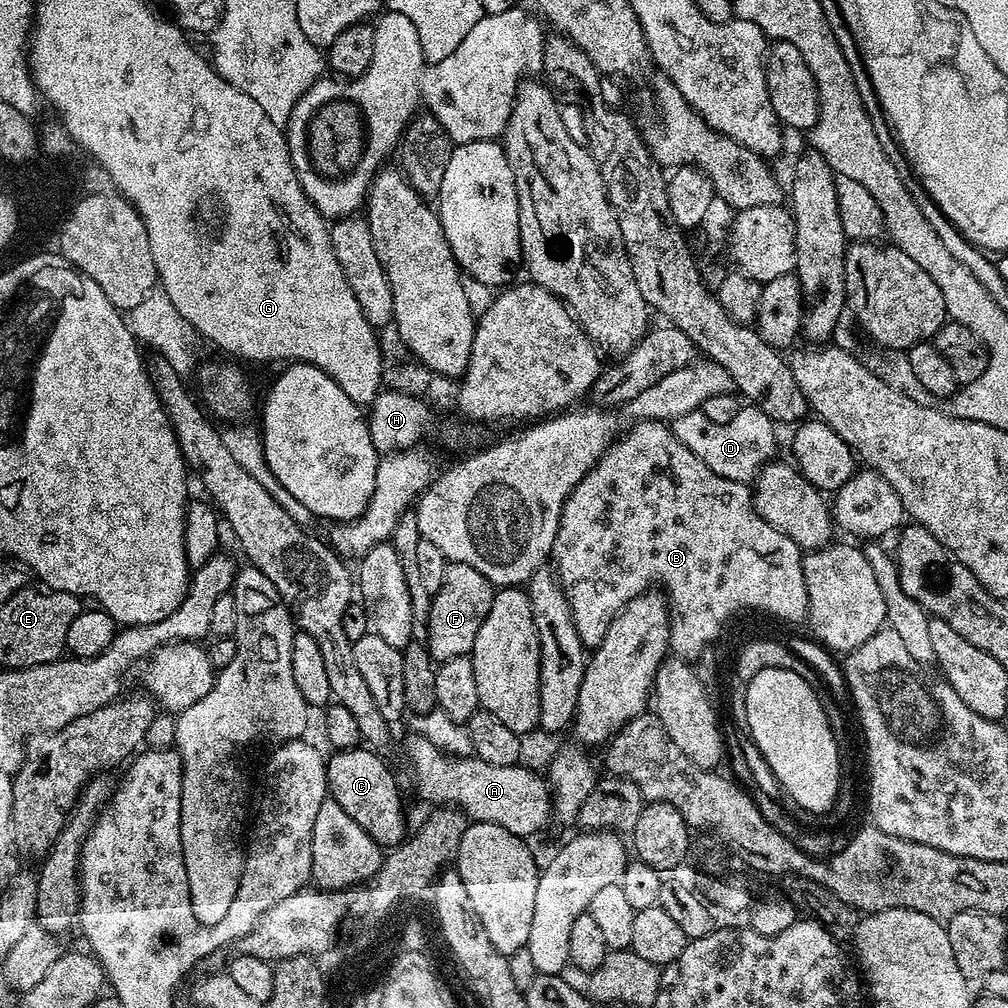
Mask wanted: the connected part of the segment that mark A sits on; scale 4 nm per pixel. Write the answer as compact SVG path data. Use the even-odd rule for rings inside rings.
M413 735L408 744L408 760L412 763L412 772L416 775L416 788L424 800L429 800L432 806L455 806L468 817L469 821L490 822L510 830L510 834L532 838L535 832L540 832L553 819L552 789L548 787L547 779L520 764L514 766L490 766L490 762L482 762L475 755L448 755L441 752L438 746L425 737Z

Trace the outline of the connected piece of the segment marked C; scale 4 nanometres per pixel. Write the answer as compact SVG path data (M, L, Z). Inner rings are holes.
M368 746L346 748L332 755L336 756L329 755L326 760L328 790L331 799L336 800L338 806L342 806L342 810L346 810L346 814L350 814L350 818L354 818L358 822L358 826L362 826L362 830L366 830L366 834L370 834L370 838L374 838L376 844L381 846L387 846L387 844L392 844L388 846L399 845L406 836L406 831L404 832L404 812L400 809L400 788L396 785L391 770L384 765L383 758Z

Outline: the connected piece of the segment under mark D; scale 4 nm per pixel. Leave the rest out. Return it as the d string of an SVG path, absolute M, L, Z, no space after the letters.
M755 406L740 407L735 418L725 424L710 422L703 410L697 410L671 421L670 427L678 442L682 442L682 446L686 446L690 454L706 462L706 466L710 466L716 476L746 485L751 485L760 475L761 468L777 455L777 425L761 408Z

